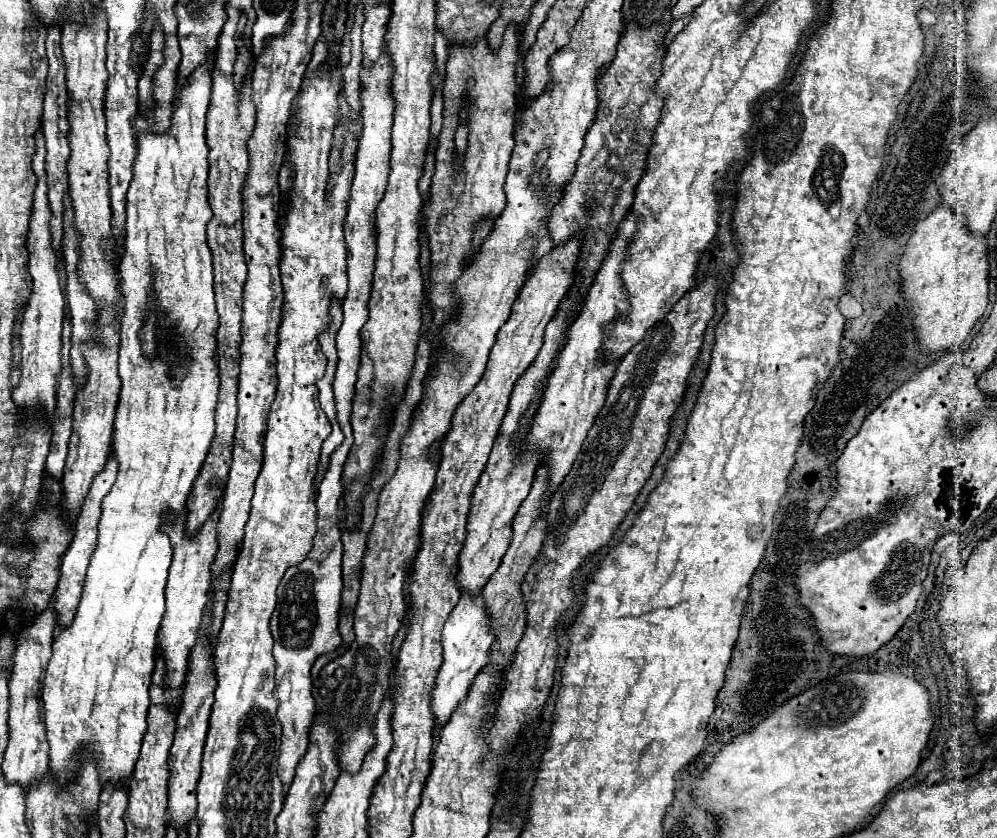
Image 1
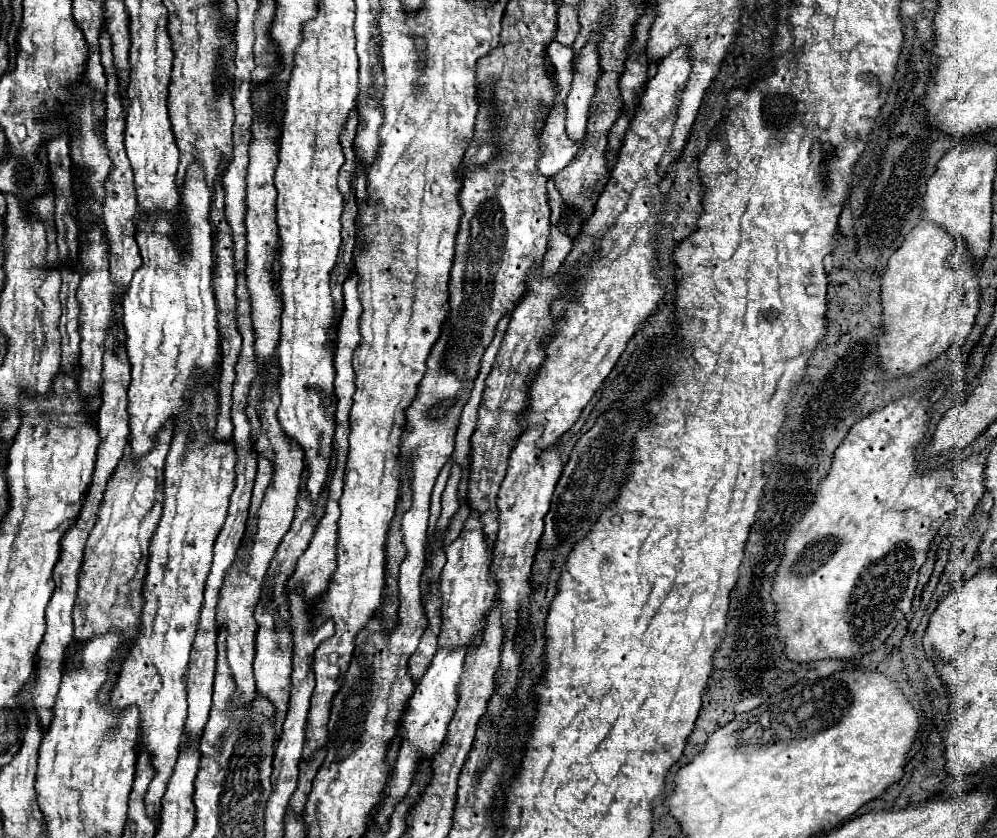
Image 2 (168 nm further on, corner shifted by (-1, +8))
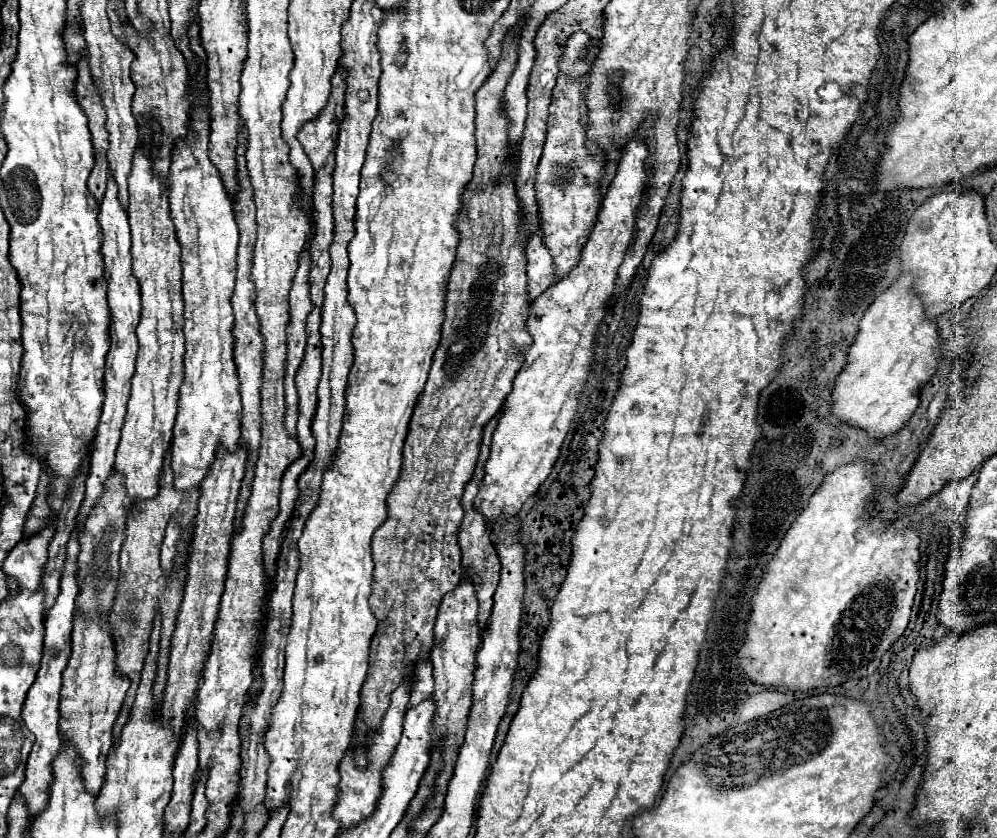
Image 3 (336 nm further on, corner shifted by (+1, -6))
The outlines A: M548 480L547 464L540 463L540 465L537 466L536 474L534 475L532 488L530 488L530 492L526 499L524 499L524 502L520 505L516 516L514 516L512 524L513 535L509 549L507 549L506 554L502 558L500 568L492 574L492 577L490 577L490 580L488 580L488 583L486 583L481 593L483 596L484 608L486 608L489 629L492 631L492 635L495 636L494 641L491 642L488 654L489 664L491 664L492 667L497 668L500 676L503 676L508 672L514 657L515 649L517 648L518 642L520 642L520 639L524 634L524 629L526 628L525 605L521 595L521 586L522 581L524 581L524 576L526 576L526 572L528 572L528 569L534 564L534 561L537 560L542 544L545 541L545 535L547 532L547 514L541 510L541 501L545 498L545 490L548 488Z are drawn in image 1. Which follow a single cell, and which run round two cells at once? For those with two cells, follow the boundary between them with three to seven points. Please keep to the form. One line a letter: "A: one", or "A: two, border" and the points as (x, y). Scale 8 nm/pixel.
A: one

